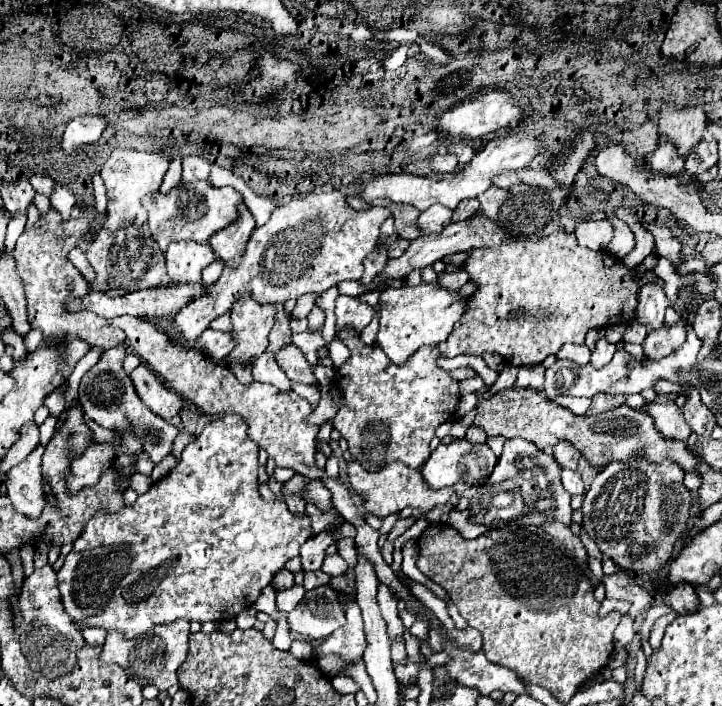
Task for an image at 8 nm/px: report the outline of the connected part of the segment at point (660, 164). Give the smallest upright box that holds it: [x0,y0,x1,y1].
[651,140,685,174]

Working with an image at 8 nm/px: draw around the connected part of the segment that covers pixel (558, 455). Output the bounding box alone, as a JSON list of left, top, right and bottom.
[553,440,581,470]

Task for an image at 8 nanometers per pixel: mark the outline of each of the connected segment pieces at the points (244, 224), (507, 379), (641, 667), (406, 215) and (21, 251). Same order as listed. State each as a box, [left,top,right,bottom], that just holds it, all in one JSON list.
[[209,202,255,266],[488,364,518,393],[634,648,646,690],[370,199,421,240],[15,204,125,350]]

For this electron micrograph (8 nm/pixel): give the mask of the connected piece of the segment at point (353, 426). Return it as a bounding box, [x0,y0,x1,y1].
[333,328,461,472]

